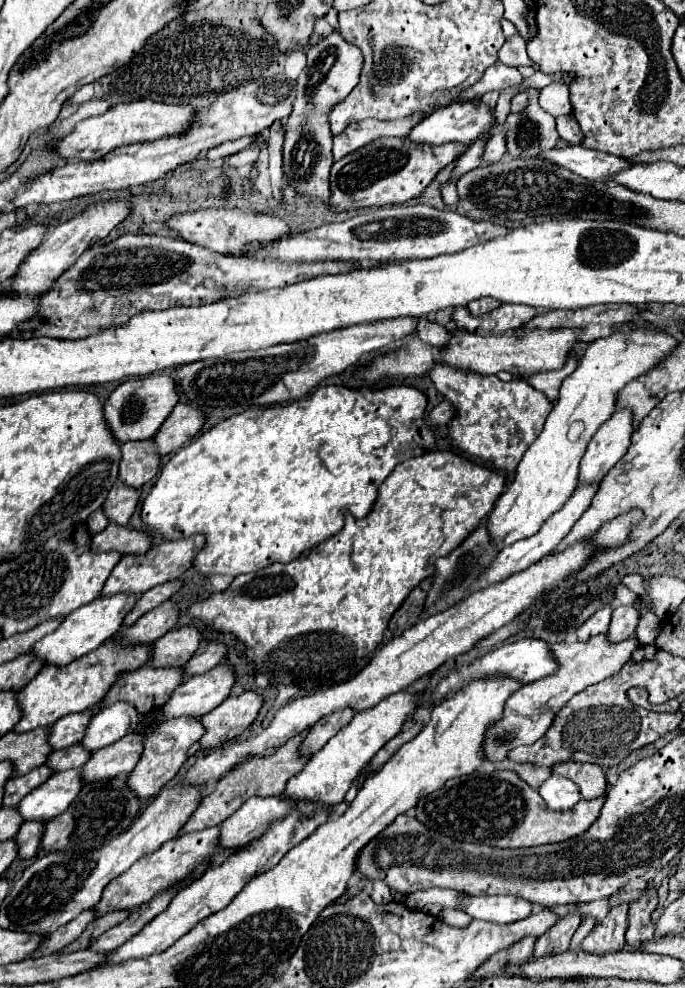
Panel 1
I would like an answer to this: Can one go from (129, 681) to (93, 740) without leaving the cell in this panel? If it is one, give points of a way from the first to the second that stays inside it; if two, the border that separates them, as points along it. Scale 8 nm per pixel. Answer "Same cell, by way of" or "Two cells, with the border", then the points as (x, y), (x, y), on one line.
Two cells, with the border (91, 715), (96, 715), (103, 707), (106, 708), (106, 706), (116, 704), (116, 702), (125, 702), (128, 704), (133, 704), (140, 715)

